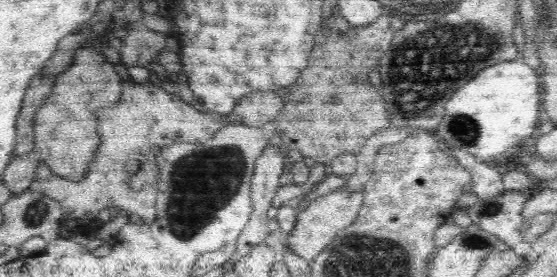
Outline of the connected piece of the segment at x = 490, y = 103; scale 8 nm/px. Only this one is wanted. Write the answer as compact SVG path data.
M517 57L512 61L490 65L450 97L444 105L445 115L435 133L447 150L465 151L481 162L491 162L494 158L504 161L512 149L532 141L537 134L540 91L540 73L530 68L524 59Z

